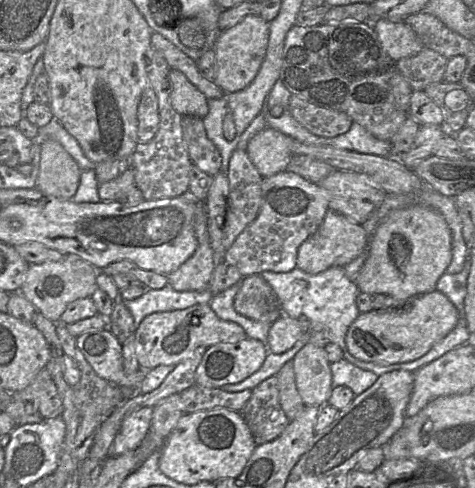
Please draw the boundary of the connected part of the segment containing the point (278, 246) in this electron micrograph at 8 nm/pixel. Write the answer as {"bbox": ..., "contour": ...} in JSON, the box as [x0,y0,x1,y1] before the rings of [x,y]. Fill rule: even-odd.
{"bbox":[224,171,329,277],"contour":[[[283,171],[264,177],[259,214],[225,252],[224,261],[235,266],[243,277],[265,271],[292,271],[297,267],[299,247],[321,225],[329,210],[329,200],[329,194],[322,186],[293,172]]]}

